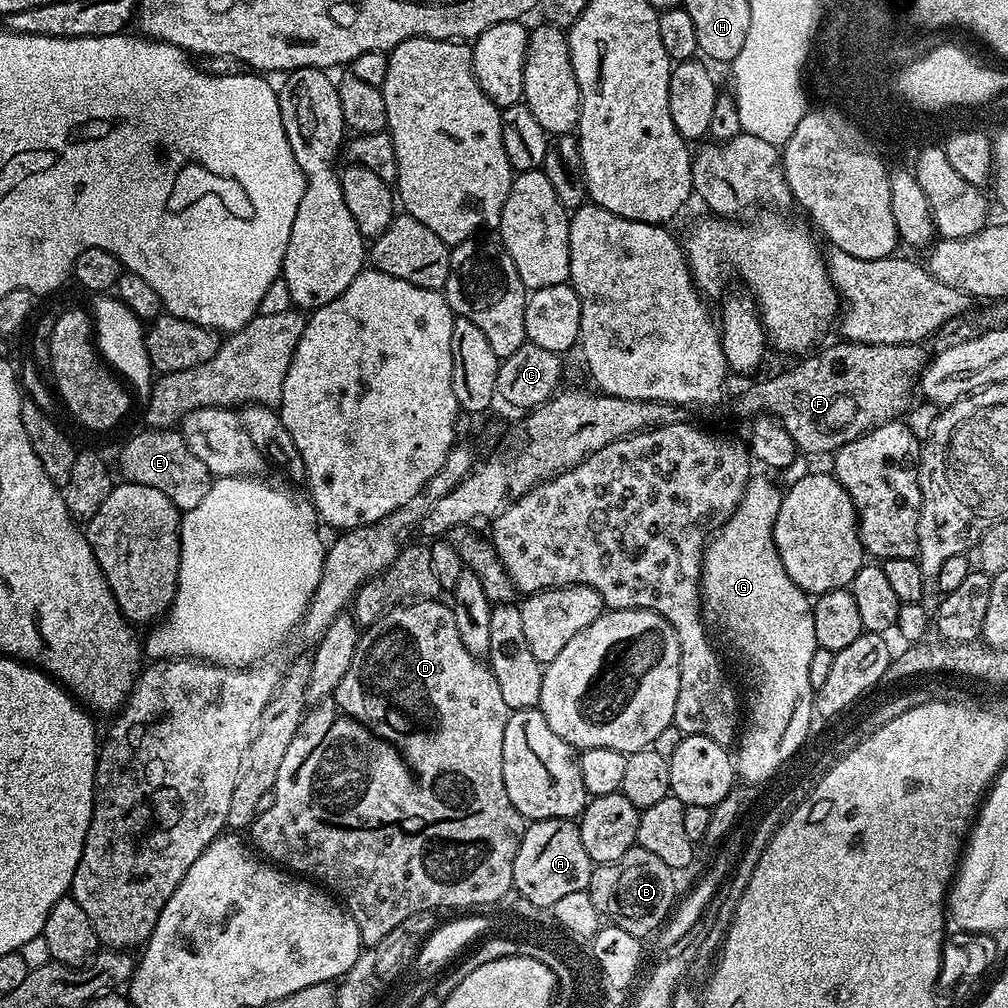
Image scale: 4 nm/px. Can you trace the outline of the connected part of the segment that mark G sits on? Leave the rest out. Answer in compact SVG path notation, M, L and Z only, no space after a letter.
M753 475L751 479L749 479L748 484L744 488L744 496L740 499L740 504L734 510L734 514L724 523L723 528L721 528L719 532L715 533L715 535L713 535L711 539L709 539L704 549L704 555L702 557L702 567L700 570L700 579L698 581L700 586L700 594L702 597L703 615L707 617L707 619L711 621L711 623L713 620L713 622L716 623L718 627L720 627L721 634L724 635L725 638L728 639L730 643L732 643L733 650L736 651L737 654L740 655L741 658L744 659L746 663L748 663L748 700L746 696L747 715L743 717L742 727L739 729L739 732L738 732L738 743L735 745L735 748L734 748L734 767L736 770L736 775L737 777L739 777L741 781L745 780L743 781L743 783L748 786L751 786L750 784L766 783L767 780L770 779L771 776L774 775L775 772L778 771L779 768L782 767L783 764L786 763L787 760L790 759L791 756L794 755L795 752L798 751L799 748L803 746L804 743L807 742L808 731L810 731L812 728L812 720L814 721L814 690L810 686L810 662L814 659L814 654L816 653L816 649L817 649L816 639L814 638L814 614L812 613L813 601L810 599L809 593L803 592L803 590L801 590L799 586L797 586L796 583L792 581L792 579L790 578L790 574L786 574L786 566L782 566L782 558L778 554L778 550L776 549L776 544L772 541L772 539L774 538L774 522L778 518L778 510L780 509L781 495L782 495L781 489L779 490L776 489L775 486L772 485L771 482L768 481L766 477Z

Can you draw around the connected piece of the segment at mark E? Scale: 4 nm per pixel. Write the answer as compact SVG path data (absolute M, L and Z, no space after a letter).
M153 427L152 432L140 432L120 452L120 472L130 484L150 486L154 490L162 490L166 498L181 513L196 508L202 498L212 488L212 473L202 466L201 460L186 446L183 436L176 430L165 430Z

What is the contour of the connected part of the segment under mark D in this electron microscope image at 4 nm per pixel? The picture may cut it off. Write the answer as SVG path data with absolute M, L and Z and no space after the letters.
M439 599L413 600L393 606L363 629L350 670L346 670L342 682L338 682L336 691L330 697L331 703L336 703L340 712L316 706L313 712L311 709L305 715L294 742L290 742L282 757L276 787L271 793L272 804L265 812L259 813L250 825L251 843L263 859L319 882L329 893L338 897L339 903L354 918L360 931L360 943L364 946L378 944L399 923L416 913L434 910L430 908L476 910L479 904L503 901L505 894L513 891L514 858L524 837L526 821L510 802L510 794L506 794L506 782L502 778L502 738L506 734L510 709L502 699L492 669L483 659L472 656L470 650L462 646L455 611L440 603Z

